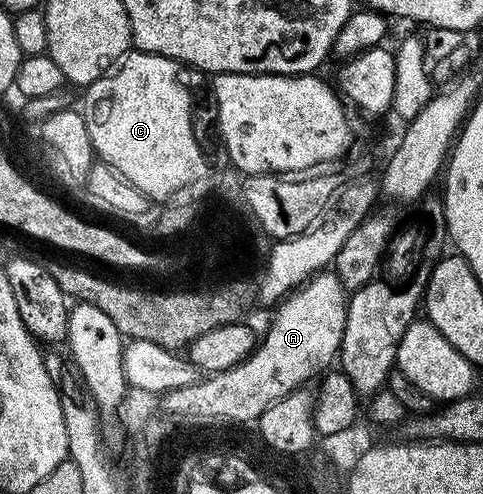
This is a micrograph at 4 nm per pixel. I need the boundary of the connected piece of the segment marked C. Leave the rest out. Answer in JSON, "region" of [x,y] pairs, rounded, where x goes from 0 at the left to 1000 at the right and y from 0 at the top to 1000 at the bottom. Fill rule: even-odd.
{"region":[[[273,103],[246,126],[244,138],[230,154],[217,152],[205,156],[193,172],[184,172],[172,182],[174,215],[170,215],[170,227],[174,247],[178,249],[178,265],[186,265],[186,289],[190,291],[193,312],[213,332],[238,344],[248,358],[263,366],[267,374],[282,381],[288,391],[298,391],[300,397],[313,401],[323,411],[344,405],[346,399],[360,397],[371,383],[381,383],[387,374],[398,374],[404,366],[418,364],[431,350],[431,334],[422,328],[422,310],[414,304],[414,294],[406,287],[404,273],[398,271],[398,188],[389,182],[389,156],[381,148],[387,148],[383,134],[375,132],[371,123],[362,123],[350,115],[331,115],[325,107]]]}

